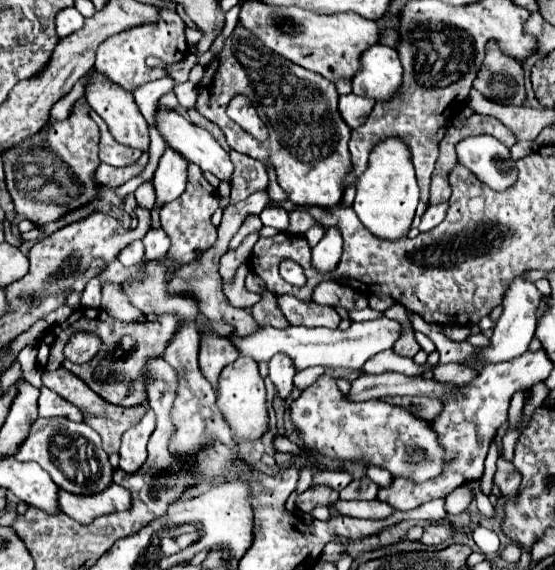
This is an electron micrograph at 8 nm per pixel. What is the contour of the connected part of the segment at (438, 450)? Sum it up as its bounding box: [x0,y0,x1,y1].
[288,373,448,483]

